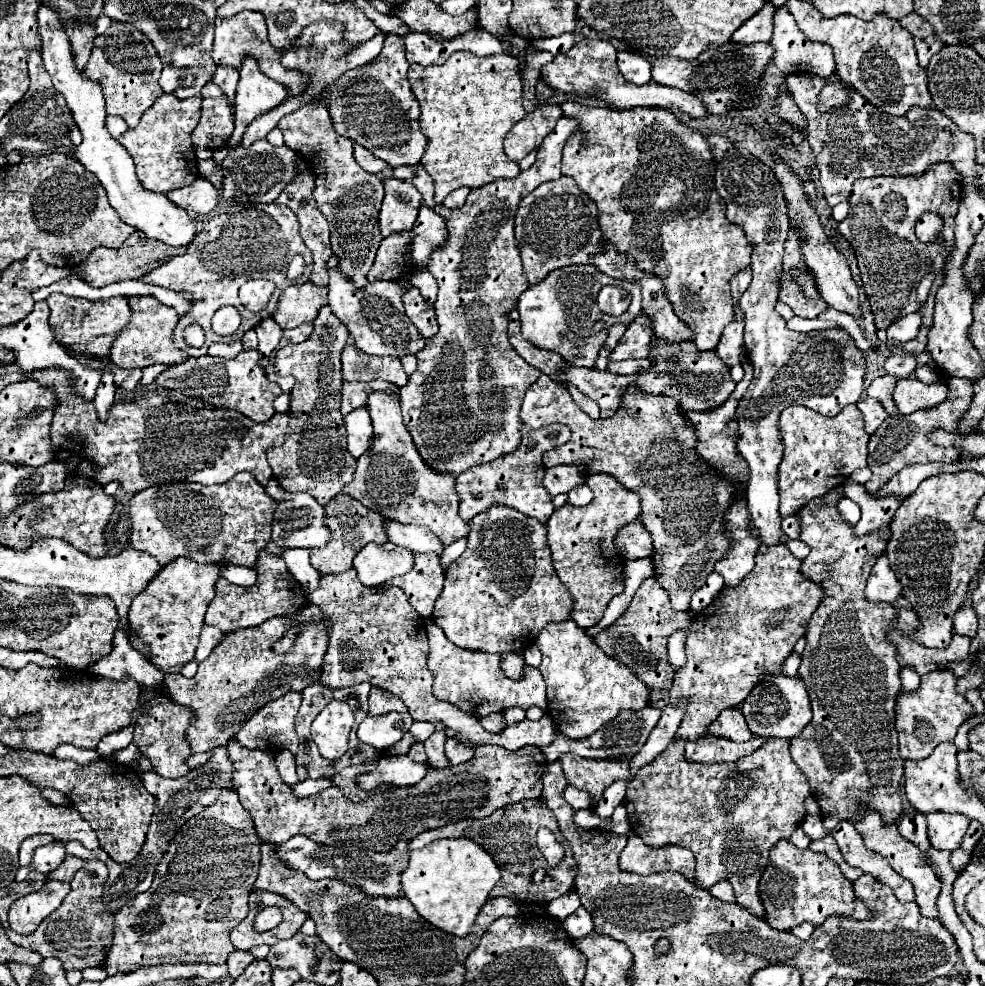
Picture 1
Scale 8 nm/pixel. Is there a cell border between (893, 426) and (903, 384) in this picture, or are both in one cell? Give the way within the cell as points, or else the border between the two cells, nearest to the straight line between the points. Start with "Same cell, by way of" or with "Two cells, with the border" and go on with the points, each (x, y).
Two cells, with the border (899, 414), (910, 415), (914, 411), (935, 407), (938, 403), (942, 403), (942, 401), (947, 399), (949, 393), (947, 382)

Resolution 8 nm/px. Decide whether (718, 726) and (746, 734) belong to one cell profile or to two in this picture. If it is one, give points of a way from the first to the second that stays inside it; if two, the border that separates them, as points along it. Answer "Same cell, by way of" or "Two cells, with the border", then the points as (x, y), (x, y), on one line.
Same cell, by way of (720, 731)

